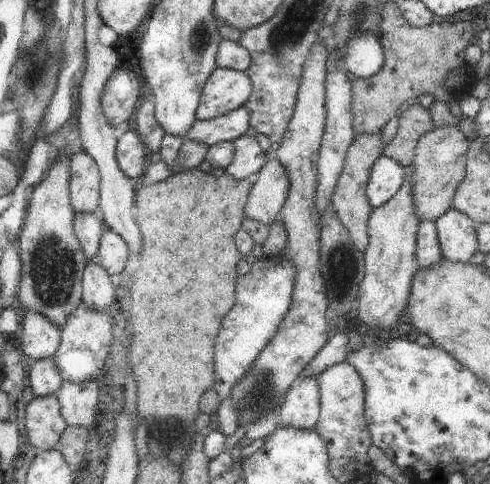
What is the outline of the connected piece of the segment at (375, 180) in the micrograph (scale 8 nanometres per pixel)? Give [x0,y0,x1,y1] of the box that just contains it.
[366,157,409,209]

